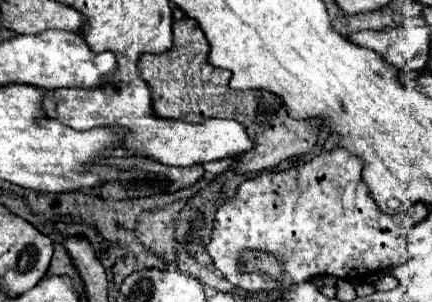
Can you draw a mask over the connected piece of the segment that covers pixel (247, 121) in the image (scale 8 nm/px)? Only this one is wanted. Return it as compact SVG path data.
M194 20L174 22L172 32L174 32L174 46L168 52L164 52L160 56L144 54L138 62L138 72L140 72L142 80L148 84L150 92L152 92L152 110L158 118L186 120L186 122L202 122L206 118L234 118L234 120L238 120L244 126L248 138L254 142L254 148L250 152L242 152L240 156L232 158L236 174L268 170L268 168L274 168L274 166L278 166L280 162L284 162L288 158L306 154L314 148L318 128L320 128L320 120L294 120L292 116L282 112L282 108L278 110L280 100L274 98L268 92L258 92L258 90L238 92L238 90L232 90L228 86L230 72L214 68L212 64L208 64L208 42L204 40L204 34L202 34L202 30L198 28L198 24Z

